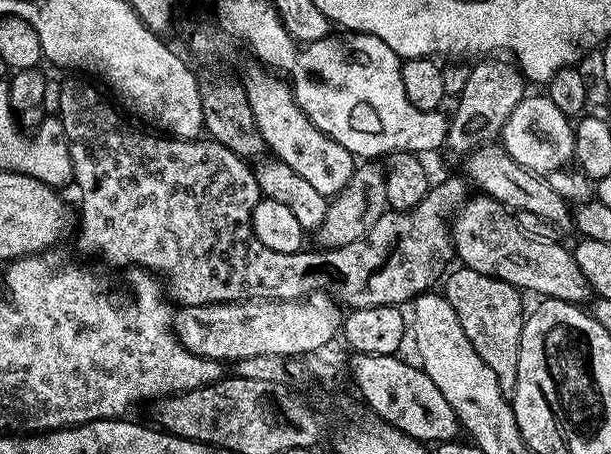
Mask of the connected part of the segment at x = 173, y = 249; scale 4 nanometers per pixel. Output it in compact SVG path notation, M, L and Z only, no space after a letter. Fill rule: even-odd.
M83 78L79 80L66 80L61 82L60 88L60 110L57 113L64 126L65 139L68 141L68 151L71 152L74 185L78 186L81 192L81 214L79 210L79 224L82 230L89 234L89 252L93 256L102 258L102 263L113 268L124 268L127 266L140 266L150 272L156 272L163 276L168 283L167 294L174 305L178 307L215 305L220 302L245 302L253 299L273 299L275 301L295 301L308 297L310 294L324 292L337 300L342 307L358 310L359 308L379 308L380 306L404 307L410 300L418 298L420 294L432 291L433 286L444 279L447 271L454 265L455 251L453 249L453 231L450 219L456 215L457 211L465 205L470 197L470 183L464 177L445 178L441 183L430 185L425 198L419 203L411 213L404 210L387 209L385 214L379 216L378 220L369 232L364 241L345 244L343 247L333 249L322 249L321 258L305 258L301 254L284 254L283 252L271 252L263 244L259 244L259 236L255 236L253 231L253 213L255 204L261 201L263 195L254 167L246 159L239 157L231 148L212 140L198 140L195 138L174 138L166 136L161 132L148 134L145 130L140 130L137 126L132 126L96 88L87 83Z

